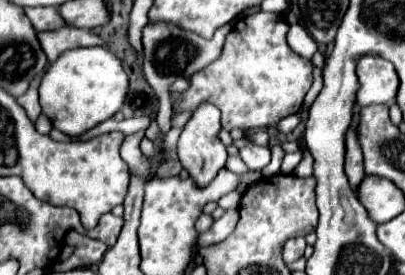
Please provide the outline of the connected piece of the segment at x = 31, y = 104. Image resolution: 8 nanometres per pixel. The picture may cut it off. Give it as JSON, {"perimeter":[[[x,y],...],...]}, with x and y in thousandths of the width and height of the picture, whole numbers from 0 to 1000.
{"perimeter":[[[91,273],[91,280],[81,287],[81,302],[72,309],[72,331],[42,360],[42,375],[47,375],[62,404],[67,404],[67,418],[72,418],[72,433],[77,433],[77,440],[86,440],[86,433],[96,425],[96,411],[101,411],[101,389],[96,389],[96,353],[91,353],[96,287],[101,287],[101,273]]]}

